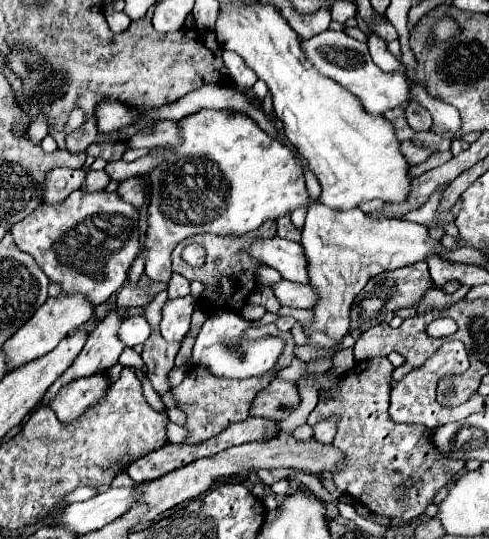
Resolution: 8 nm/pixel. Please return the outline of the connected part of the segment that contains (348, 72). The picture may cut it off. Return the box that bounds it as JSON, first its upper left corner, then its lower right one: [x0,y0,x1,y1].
[301,30,431,132]

